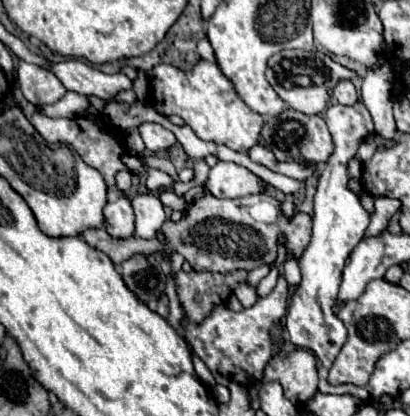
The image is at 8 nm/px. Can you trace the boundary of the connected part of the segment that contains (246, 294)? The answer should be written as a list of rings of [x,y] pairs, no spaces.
[[[240,283],[240,287],[236,289],[236,297],[238,297],[242,303],[254,303],[254,301],[258,299],[256,287],[250,285],[250,283]]]

